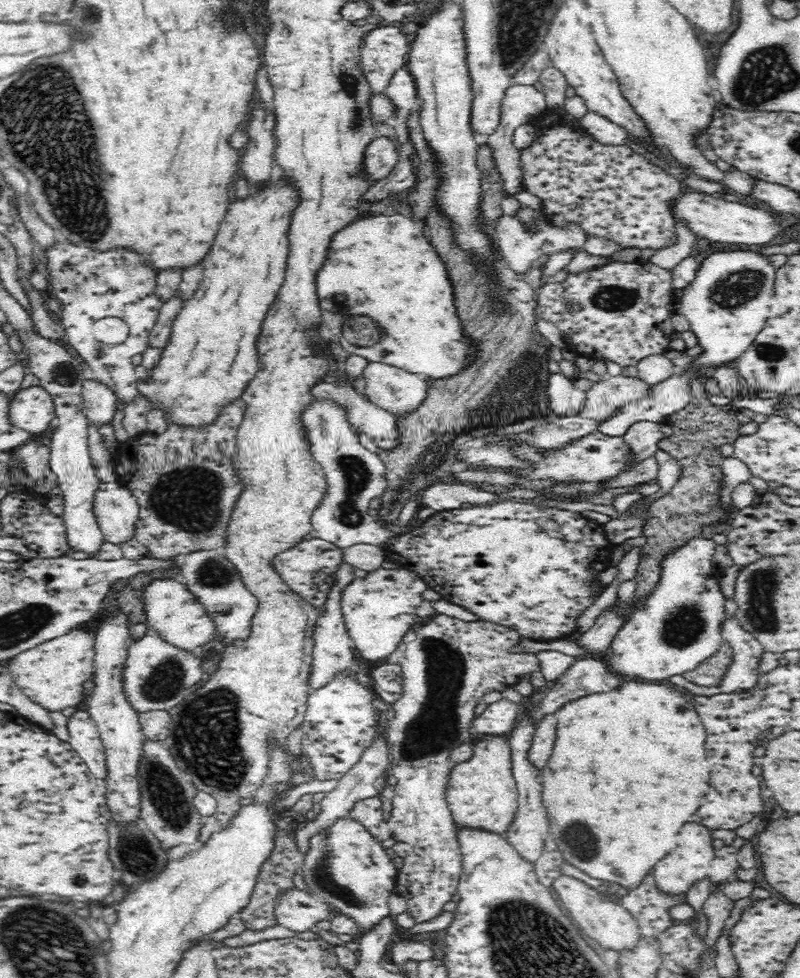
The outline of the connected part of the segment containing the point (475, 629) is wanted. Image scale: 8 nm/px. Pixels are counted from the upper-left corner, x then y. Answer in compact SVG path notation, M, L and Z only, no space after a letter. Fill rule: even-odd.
M437 614L436 617L429 620L428 624L423 625L419 628L415 634L415 638L406 639L406 650L404 650L404 660L402 660L402 676L403 676L403 688L400 696L400 700L395 700L394 704L391 704L391 720L389 724L388 731L385 732L388 739L388 744L391 748L391 763L389 766L389 772L397 778L397 784L394 792L390 795L392 796L392 810L390 814L390 819L388 824L390 825L392 835L396 842L405 842L412 847L412 850L408 853L408 856L403 858L403 867L398 871L396 878L396 894L403 896L407 902L407 913L412 915L415 924L424 924L428 920L434 920L436 914L442 912L444 904L452 902L452 898L458 894L458 884L460 878L462 878L463 872L463 858L459 847L459 842L456 836L457 824L452 818L451 808L448 807L446 798L447 782L449 779L449 772L451 768L455 765L451 761L450 751L455 747L458 747L464 743L470 743L472 738L470 738L471 724L472 720L476 718L474 708L477 704L482 702L482 696L486 692L502 692L505 688L512 687L515 685L522 676L528 674L532 671L538 671L538 659L535 655L522 655L515 654L512 651L514 646L518 646L520 634L516 631L510 630L509 628L502 627L498 624L488 623L486 621L480 621L478 623L462 623L462 620L451 618L450 616Z

